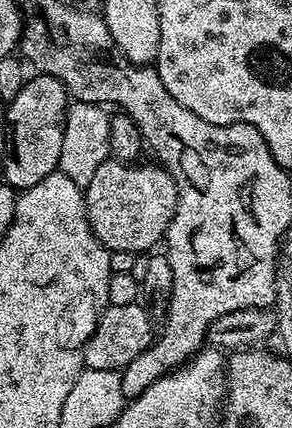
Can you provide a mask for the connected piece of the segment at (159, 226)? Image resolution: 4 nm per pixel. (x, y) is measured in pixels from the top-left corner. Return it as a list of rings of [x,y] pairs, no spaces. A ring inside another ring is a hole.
[[[109,156],[104,163],[95,169],[88,186],[83,187],[86,216],[94,236],[109,252],[114,250],[130,250],[140,246],[156,246],[165,241],[170,224],[176,215],[178,204],[178,188],[170,172],[159,164],[140,166],[131,162],[119,162]]]

